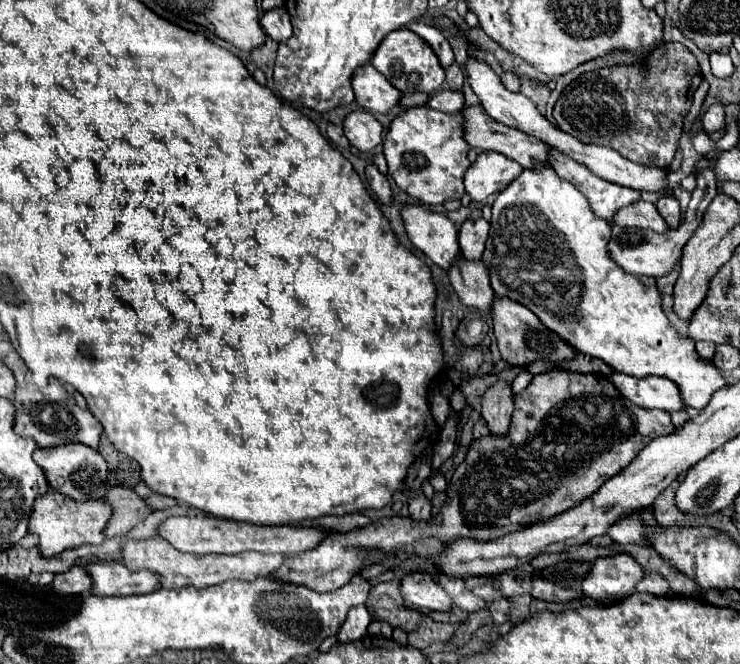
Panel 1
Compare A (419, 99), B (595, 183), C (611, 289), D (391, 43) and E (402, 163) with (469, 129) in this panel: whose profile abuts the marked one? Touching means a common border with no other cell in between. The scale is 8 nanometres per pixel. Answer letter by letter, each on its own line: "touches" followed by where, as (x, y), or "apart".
A: apart
B: touches (547, 153)
C: touches (533, 162)
D: apart
E: touches (462, 130)

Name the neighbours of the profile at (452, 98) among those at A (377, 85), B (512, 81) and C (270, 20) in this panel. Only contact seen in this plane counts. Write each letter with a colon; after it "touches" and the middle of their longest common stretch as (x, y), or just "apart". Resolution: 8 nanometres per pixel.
A: apart
B: apart
C: apart

